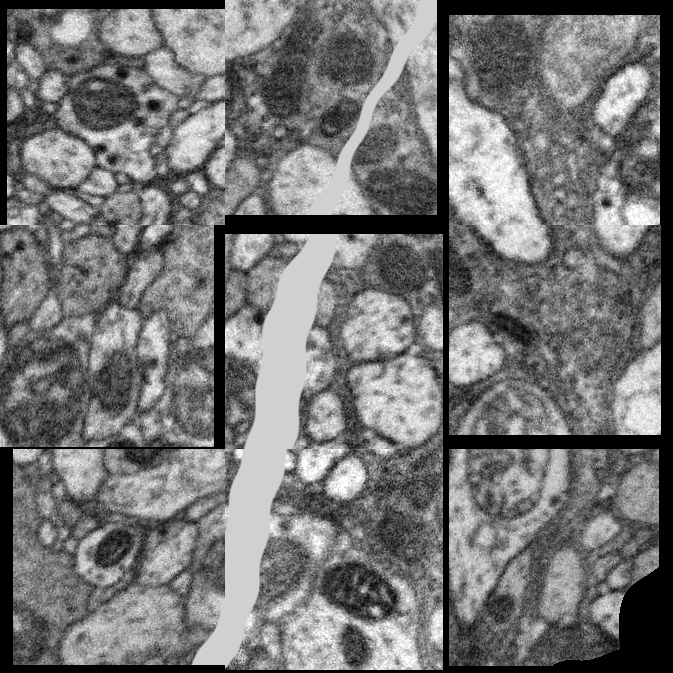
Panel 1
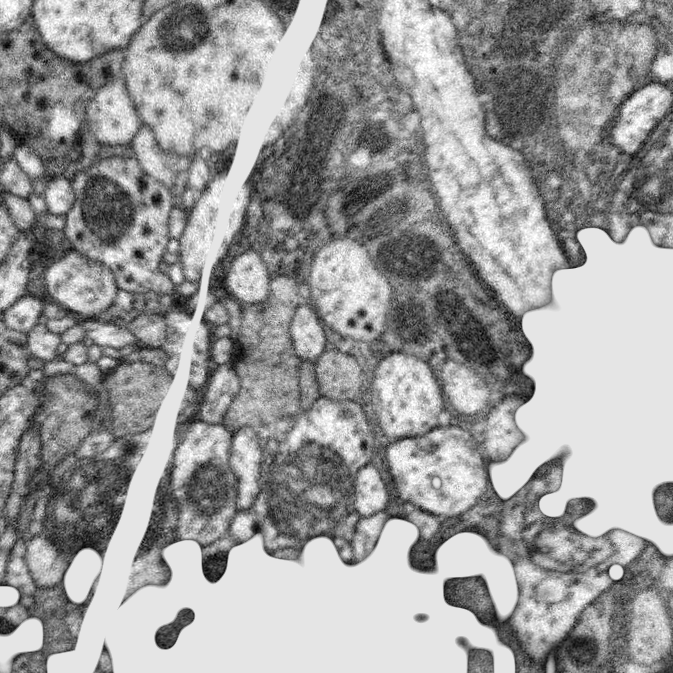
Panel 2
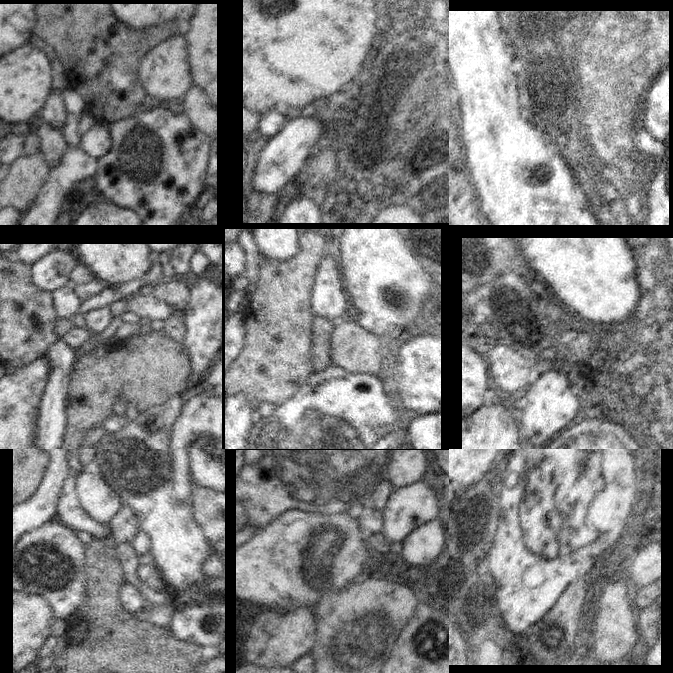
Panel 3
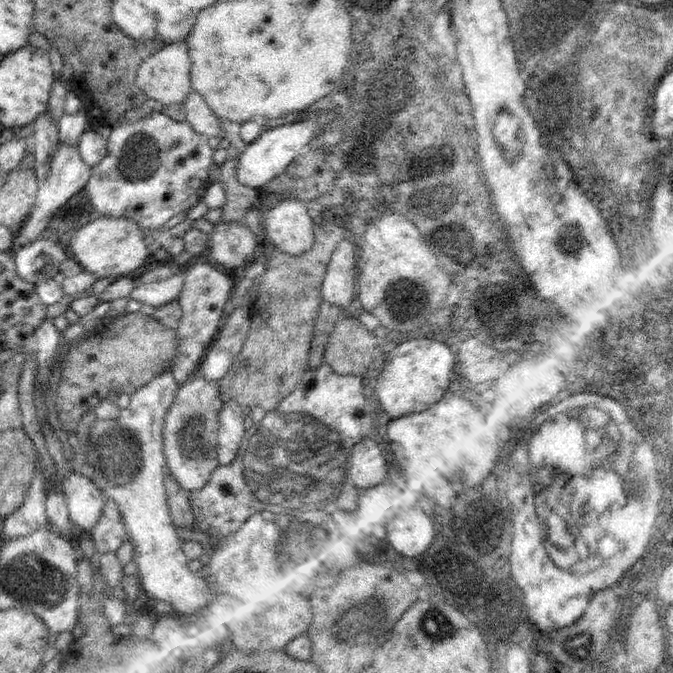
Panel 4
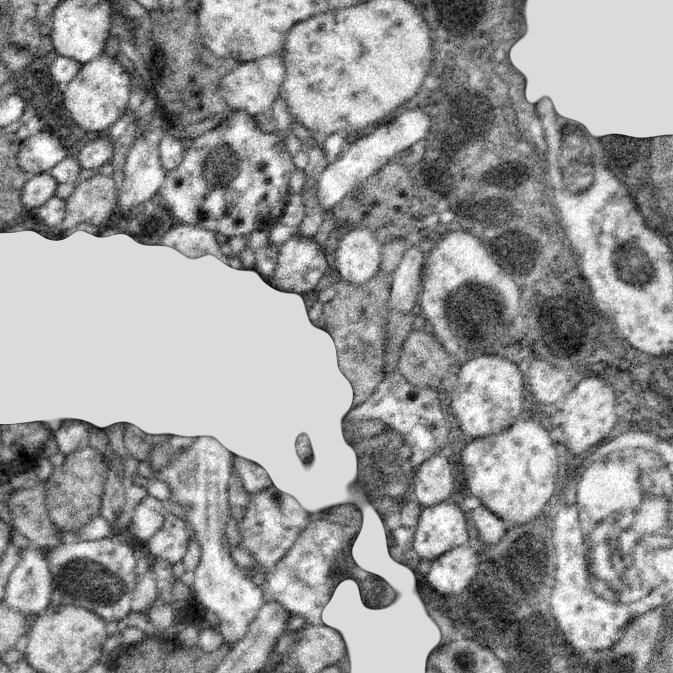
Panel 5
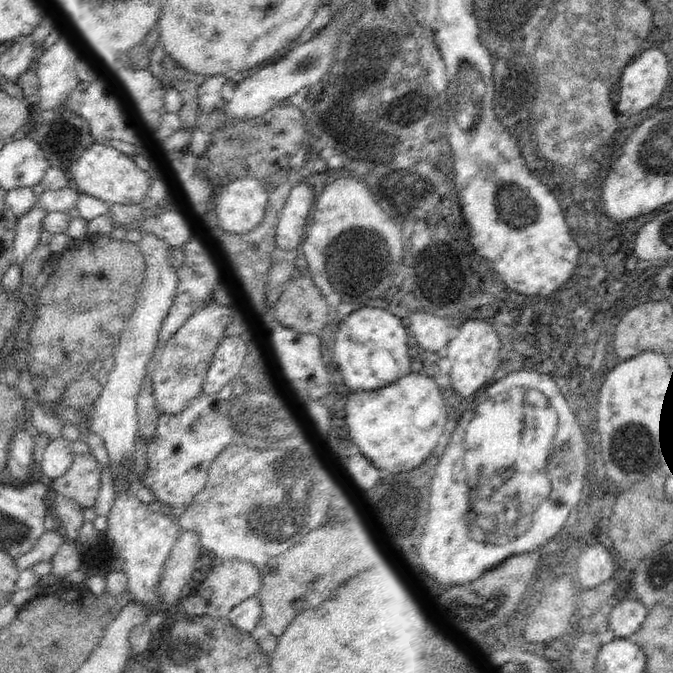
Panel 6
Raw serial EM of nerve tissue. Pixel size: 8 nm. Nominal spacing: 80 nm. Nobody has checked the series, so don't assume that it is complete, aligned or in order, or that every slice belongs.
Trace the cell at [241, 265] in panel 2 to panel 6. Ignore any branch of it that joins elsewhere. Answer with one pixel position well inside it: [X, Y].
[241, 206]

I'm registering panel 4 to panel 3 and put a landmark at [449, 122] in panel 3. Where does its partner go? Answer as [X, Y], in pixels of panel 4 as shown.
[459, 123]

